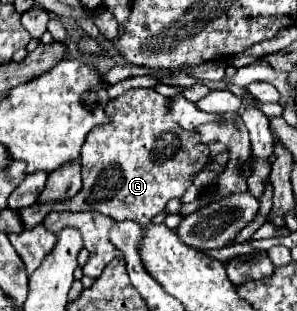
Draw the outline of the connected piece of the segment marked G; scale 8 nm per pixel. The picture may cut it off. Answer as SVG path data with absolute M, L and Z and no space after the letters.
M132 88L128 92L124 92L122 96L114 98L108 102L108 116L110 122L98 124L90 130L90 134L86 136L86 142L82 146L82 190L64 202L56 202L56 204L34 204L28 208L20 210L20 218L26 230L36 228L38 224L42 224L44 216L50 210L94 210L100 212L104 216L110 216L112 220L134 220L142 226L148 226L150 220L162 212L166 208L166 204L172 198L182 198L186 188L192 184L194 176L206 166L208 158L210 158L210 150L206 144L202 144L198 132L194 130L184 130L172 116L170 106L172 106L172 98L158 94L154 88Z

